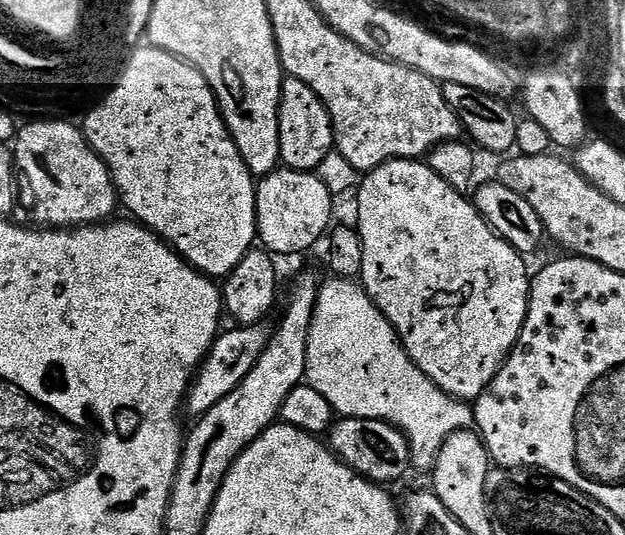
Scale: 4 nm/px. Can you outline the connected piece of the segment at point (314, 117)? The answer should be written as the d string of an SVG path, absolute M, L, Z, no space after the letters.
M285 79L280 88L280 113L278 114L278 134L280 135L280 164L296 172L315 173L316 167L334 152L332 116L326 106L306 86L306 82Z

